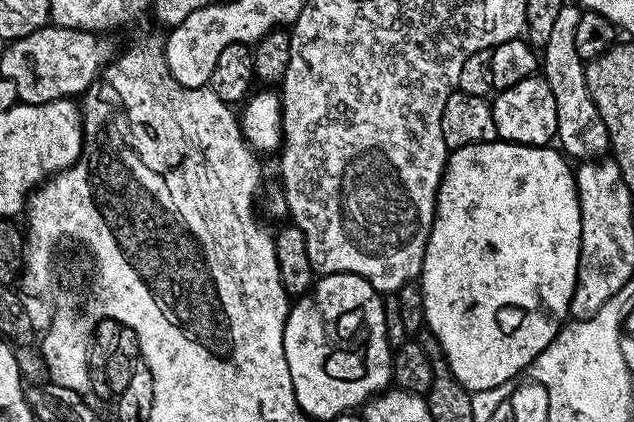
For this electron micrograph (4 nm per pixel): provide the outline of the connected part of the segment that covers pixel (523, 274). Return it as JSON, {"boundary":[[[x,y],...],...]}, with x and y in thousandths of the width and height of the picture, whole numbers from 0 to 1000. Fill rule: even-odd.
{"boundary":[[[771,334],[715,355],[705,370],[703,400],[691,436],[691,472],[685,481],[685,526],[675,557],[672,602],[666,616],[662,673],[672,739],[670,777],[683,789],[703,846],[713,889],[743,931],[770,927],[776,917],[804,912],[815,884],[828,886],[836,863],[871,813],[899,751],[899,711],[912,668],[912,607],[915,604],[915,491],[909,410],[901,384],[879,351],[853,344],[812,344],[808,334]]]}

